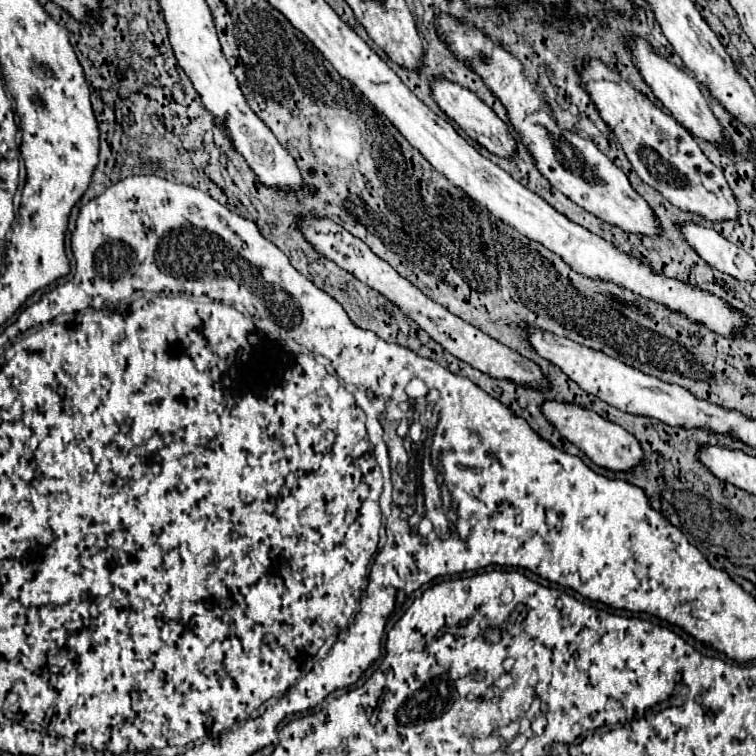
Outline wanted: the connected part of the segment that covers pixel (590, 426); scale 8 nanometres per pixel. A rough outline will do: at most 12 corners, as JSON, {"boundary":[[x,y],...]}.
{"boundary":[[565,401],[541,413],[599,467],[629,471],[643,457],[617,423]]}

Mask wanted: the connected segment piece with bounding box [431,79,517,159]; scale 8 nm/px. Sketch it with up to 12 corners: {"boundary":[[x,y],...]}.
{"boundary":[[447,79],[431,91],[449,119],[503,159],[517,141],[473,91]]}

